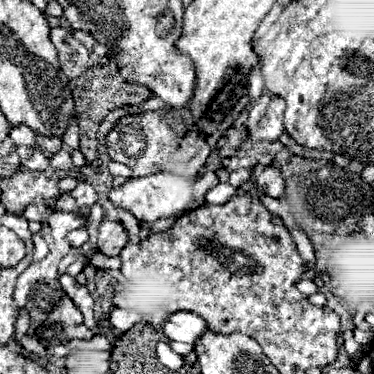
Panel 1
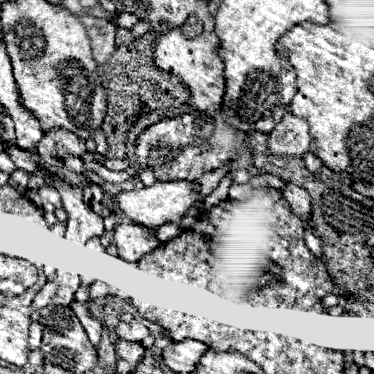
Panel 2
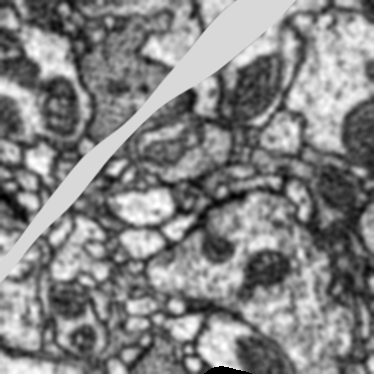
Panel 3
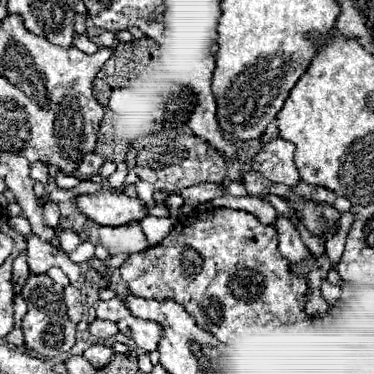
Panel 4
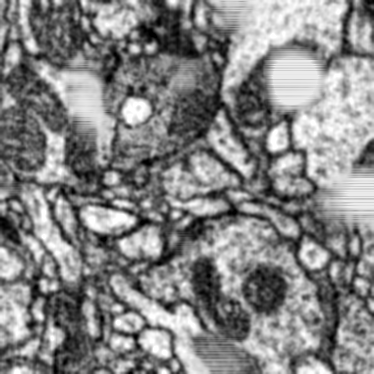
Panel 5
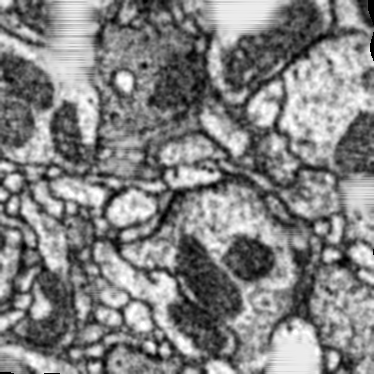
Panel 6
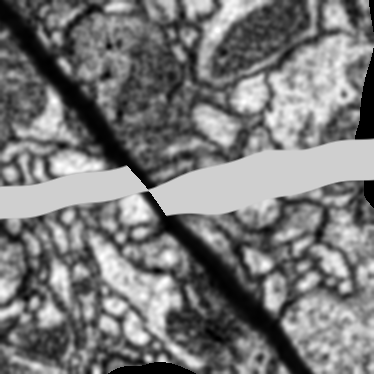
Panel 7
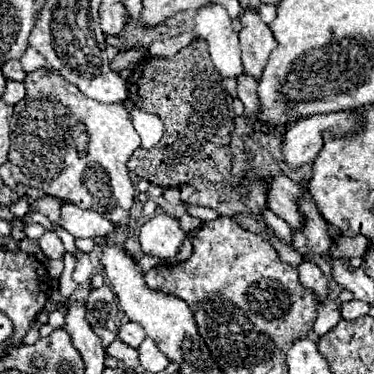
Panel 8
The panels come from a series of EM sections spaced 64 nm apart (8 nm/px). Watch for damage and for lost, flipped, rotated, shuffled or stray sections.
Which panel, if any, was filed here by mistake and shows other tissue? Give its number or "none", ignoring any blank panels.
none

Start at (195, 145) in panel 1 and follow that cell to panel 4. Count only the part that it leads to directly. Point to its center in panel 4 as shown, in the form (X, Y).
(184, 163)

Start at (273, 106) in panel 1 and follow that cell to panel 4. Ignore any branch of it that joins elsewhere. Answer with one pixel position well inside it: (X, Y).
(275, 163)

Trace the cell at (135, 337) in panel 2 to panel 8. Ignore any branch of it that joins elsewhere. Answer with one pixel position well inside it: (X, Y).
(131, 335)

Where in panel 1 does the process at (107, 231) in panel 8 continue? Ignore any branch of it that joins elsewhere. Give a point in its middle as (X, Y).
(161, 195)

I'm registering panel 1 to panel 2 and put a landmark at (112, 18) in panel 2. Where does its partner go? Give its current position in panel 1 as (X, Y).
(81, 33)

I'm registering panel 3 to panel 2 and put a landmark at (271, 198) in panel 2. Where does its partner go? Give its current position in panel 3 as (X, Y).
(266, 193)

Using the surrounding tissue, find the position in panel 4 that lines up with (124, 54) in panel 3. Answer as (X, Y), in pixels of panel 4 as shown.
(134, 71)

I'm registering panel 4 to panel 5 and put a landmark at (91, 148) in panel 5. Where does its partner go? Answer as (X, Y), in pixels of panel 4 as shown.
(80, 135)

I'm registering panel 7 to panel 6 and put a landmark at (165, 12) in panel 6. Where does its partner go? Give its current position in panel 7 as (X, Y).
(141, 3)

